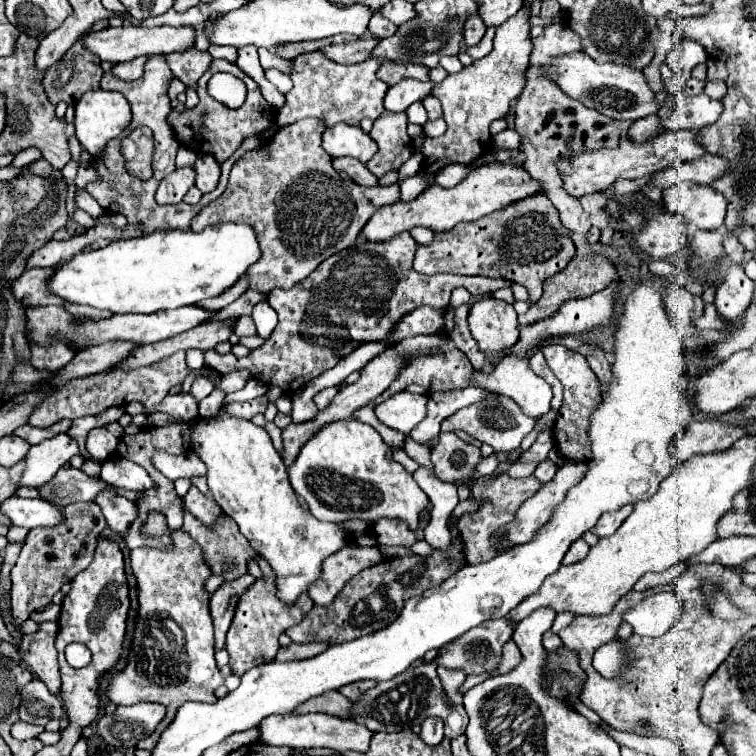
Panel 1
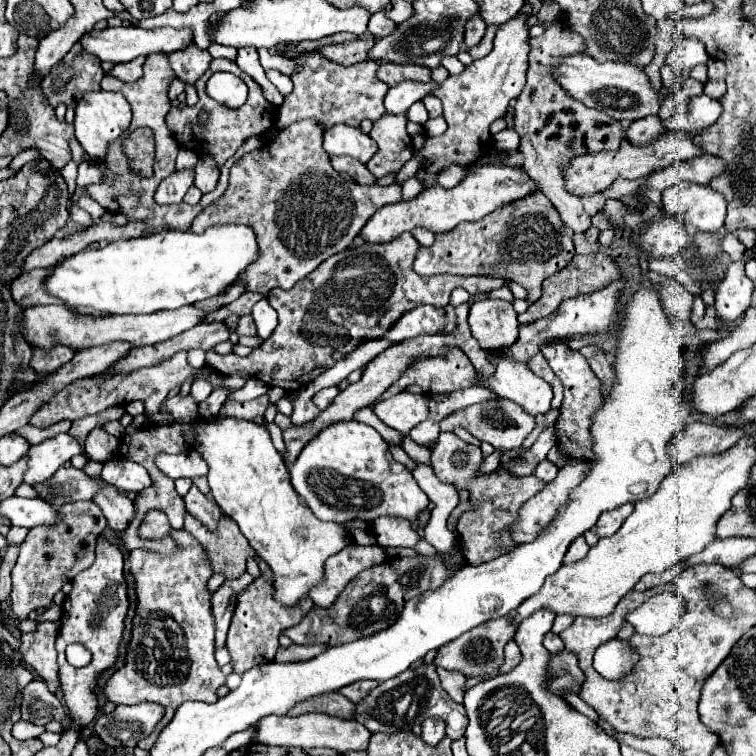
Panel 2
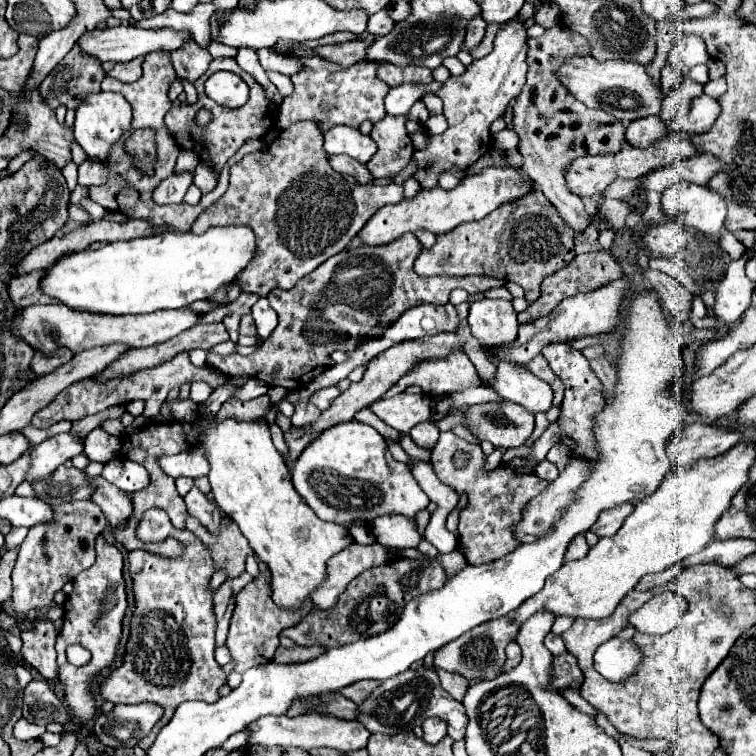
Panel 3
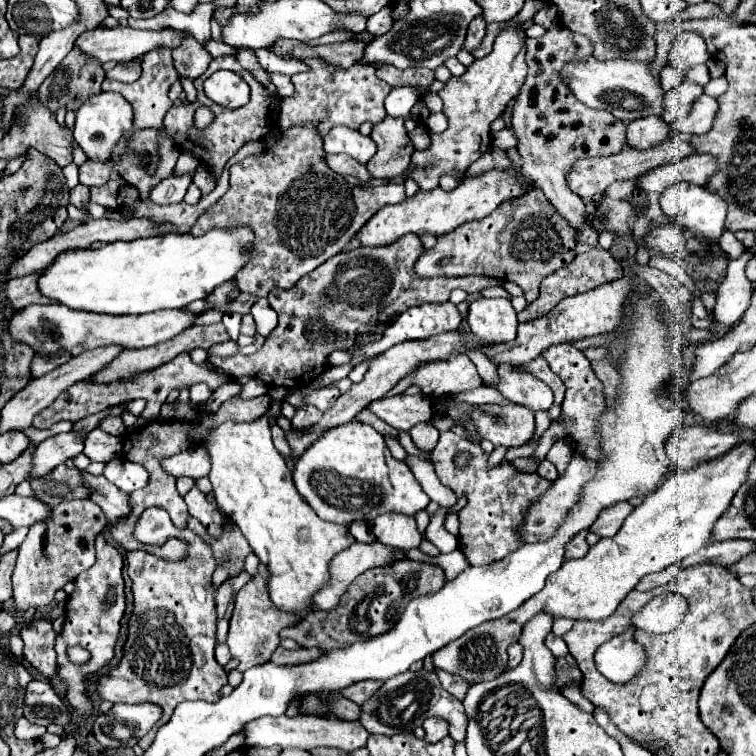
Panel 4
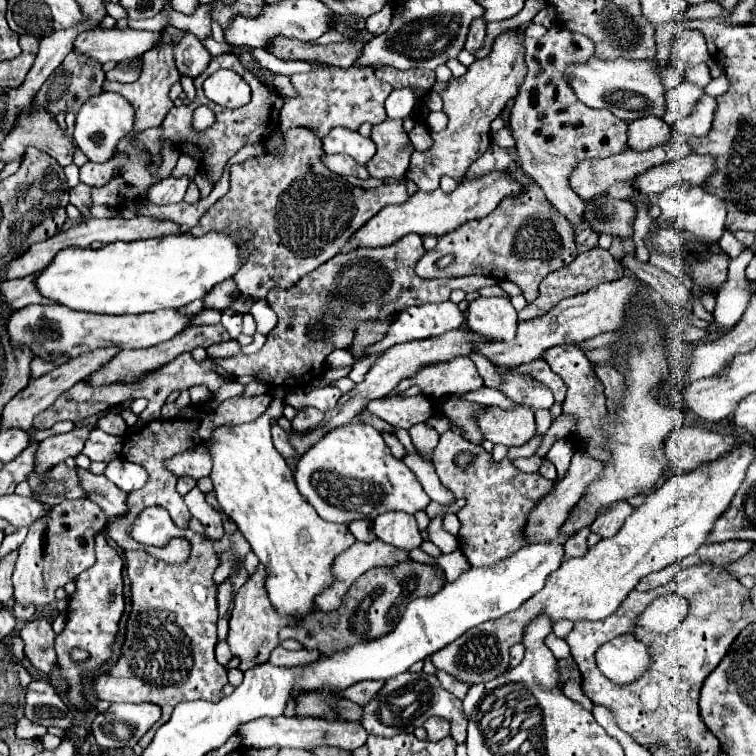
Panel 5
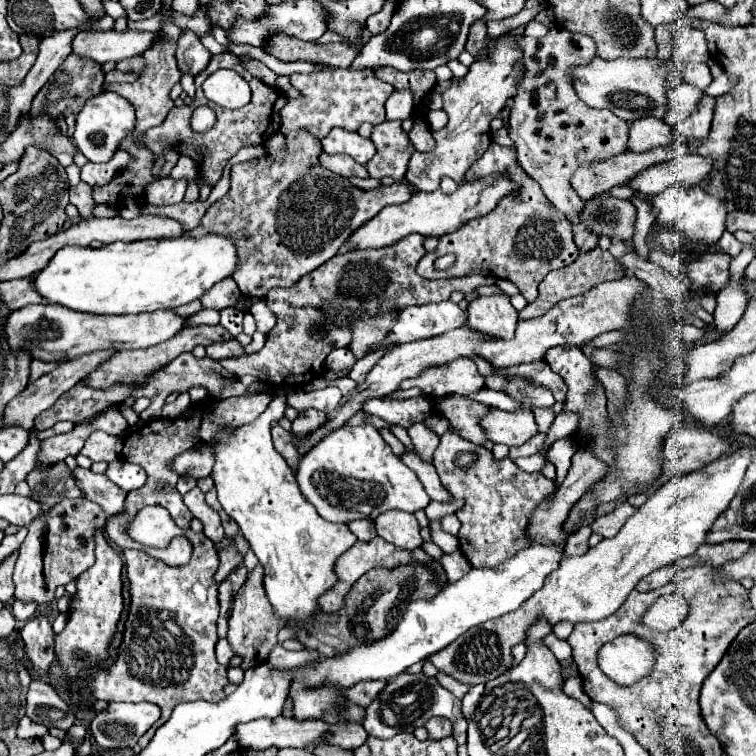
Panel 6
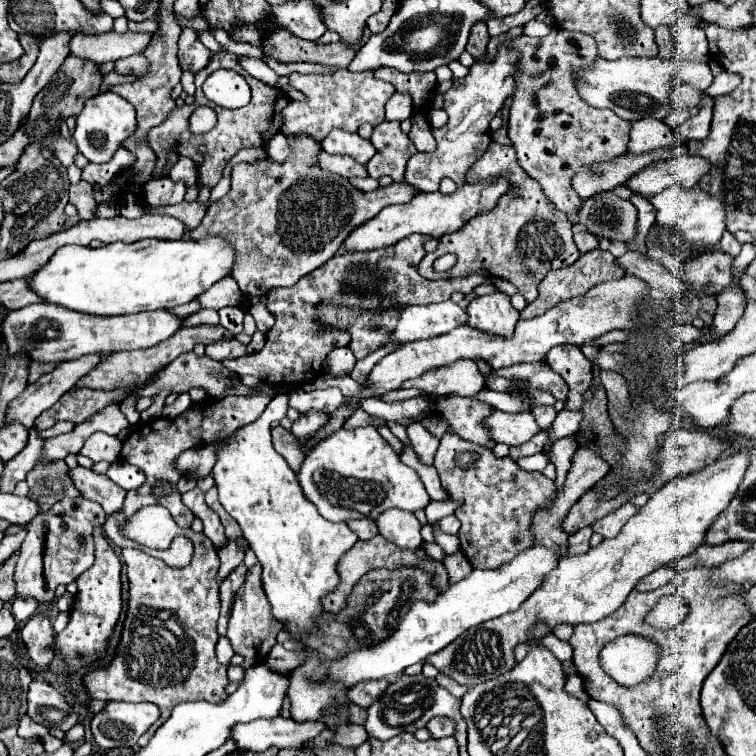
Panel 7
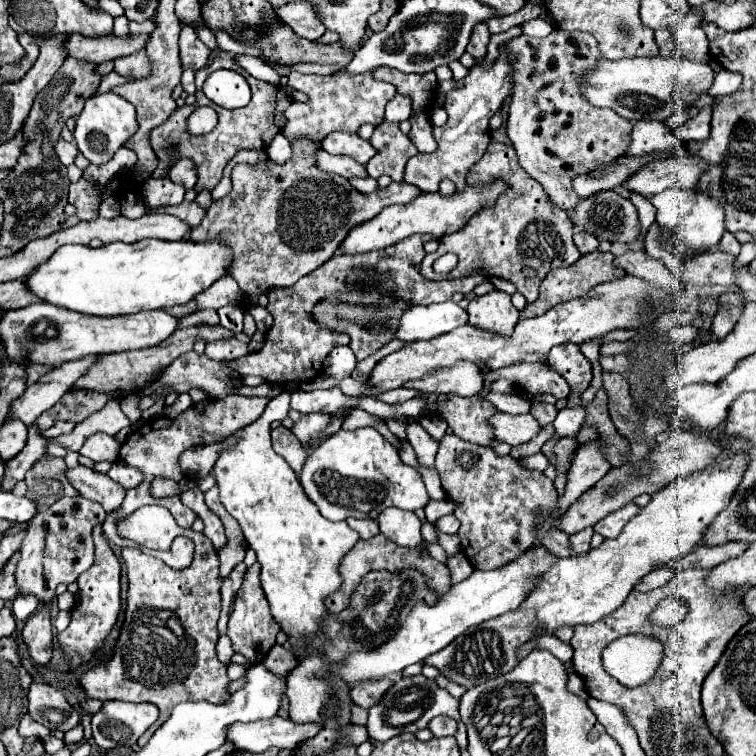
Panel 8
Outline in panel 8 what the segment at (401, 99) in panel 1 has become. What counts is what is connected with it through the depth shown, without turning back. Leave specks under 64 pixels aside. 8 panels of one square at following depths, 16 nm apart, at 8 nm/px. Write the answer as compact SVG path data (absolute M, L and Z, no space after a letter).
M398 94L396 98L388 100L386 104L386 122L404 122L412 114L412 100L408 96Z

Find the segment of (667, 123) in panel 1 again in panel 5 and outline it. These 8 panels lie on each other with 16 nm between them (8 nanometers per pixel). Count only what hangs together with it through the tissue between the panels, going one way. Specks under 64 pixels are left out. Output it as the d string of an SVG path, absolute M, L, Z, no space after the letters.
M704 94L694 104L692 114L680 118L674 124L674 130L680 132L680 134L684 134L684 136L706 136L710 132L714 114L716 114L716 100Z

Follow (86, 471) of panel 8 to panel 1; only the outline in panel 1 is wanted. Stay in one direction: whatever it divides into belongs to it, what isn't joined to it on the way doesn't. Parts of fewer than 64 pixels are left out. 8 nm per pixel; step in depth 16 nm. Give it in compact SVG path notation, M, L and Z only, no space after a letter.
M102 492L96 498L96 504L102 508L108 528L118 534L126 532L138 516L136 504L132 504L130 500L124 500L122 496L112 496L112 492Z

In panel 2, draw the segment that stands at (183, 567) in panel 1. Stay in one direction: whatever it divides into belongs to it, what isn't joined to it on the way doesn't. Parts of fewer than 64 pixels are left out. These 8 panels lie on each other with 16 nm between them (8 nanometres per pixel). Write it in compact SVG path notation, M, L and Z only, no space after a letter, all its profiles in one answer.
M178 530L178 552L162 554L154 550L132 550L130 570L136 580L138 608L134 616L132 640L128 646L126 666L114 672L104 688L104 696L116 705L134 705L154 702L166 708L166 716L156 730L138 742L148 750L156 736L166 728L176 708L186 700L216 702L216 690L224 684L226 676L214 660L214 620L210 610L212 594L206 588L212 576L210 560L204 548L192 540L188 532Z

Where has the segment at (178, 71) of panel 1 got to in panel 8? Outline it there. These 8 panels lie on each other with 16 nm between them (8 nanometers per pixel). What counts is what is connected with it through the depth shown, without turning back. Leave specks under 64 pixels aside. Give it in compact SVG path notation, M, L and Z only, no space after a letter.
M184 26L180 32L180 64L182 68L192 68L194 72L198 72L200 68L204 68L208 64L210 58L210 50L202 44L202 40L198 38L198 34Z

